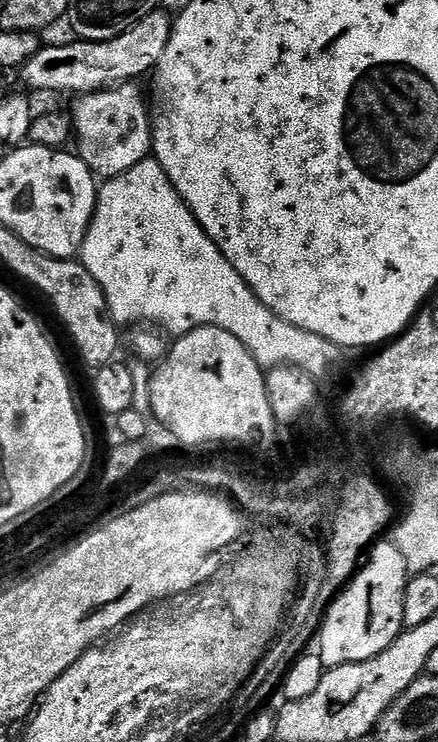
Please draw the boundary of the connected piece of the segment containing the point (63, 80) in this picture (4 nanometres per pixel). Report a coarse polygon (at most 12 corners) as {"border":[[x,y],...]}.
{"border":[[173,17],[118,38],[41,47],[19,69],[36,92],[99,92],[155,69]]}

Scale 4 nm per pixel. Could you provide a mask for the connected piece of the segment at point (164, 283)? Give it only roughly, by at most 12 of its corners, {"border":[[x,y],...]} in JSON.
{"border":[[149,158],[99,185],[79,259],[117,325],[234,334],[311,376],[270,311]]}

